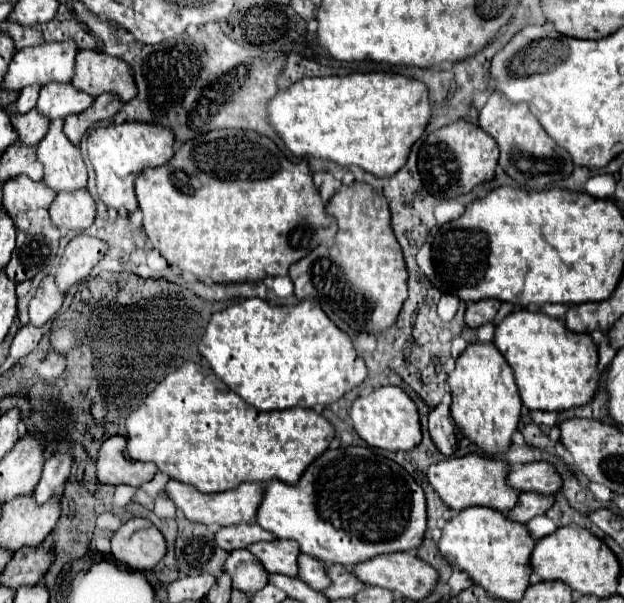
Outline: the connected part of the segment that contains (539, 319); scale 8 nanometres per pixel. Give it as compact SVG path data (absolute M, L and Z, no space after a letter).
M519 309L509 313L495 329L493 337L495 347L503 353L507 363L515 373L519 395L523 405L529 411L565 411L591 403L597 393L601 371L599 371L599 353L589 333L573 333L565 327L563 319L553 319L539 309Z

